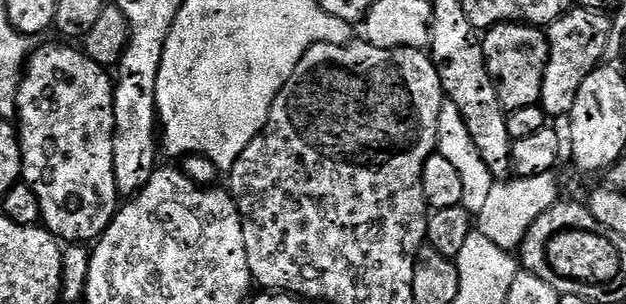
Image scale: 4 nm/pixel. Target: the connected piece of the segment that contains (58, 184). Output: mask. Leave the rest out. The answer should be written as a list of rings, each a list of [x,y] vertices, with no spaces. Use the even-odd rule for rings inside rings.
[[[45,44],[41,49],[30,55],[21,78],[21,84],[17,87],[17,115],[16,123],[19,125],[21,137],[21,149],[23,150],[23,170],[21,171],[24,183],[35,190],[35,198],[39,198],[39,210],[41,211],[41,224],[48,228],[52,236],[62,242],[68,242],[73,246],[85,246],[95,242],[107,230],[107,226],[113,221],[113,215],[119,207],[119,193],[115,186],[115,110],[113,109],[113,89],[115,80],[112,75],[99,62],[87,58],[87,54],[80,47],[68,48],[65,44]]]

